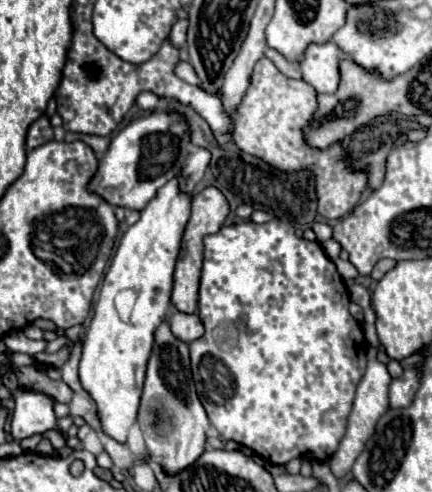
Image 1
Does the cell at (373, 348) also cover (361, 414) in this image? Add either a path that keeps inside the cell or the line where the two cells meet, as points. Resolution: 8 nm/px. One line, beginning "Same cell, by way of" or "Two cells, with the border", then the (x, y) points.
Same cell, by way of (378, 387)

